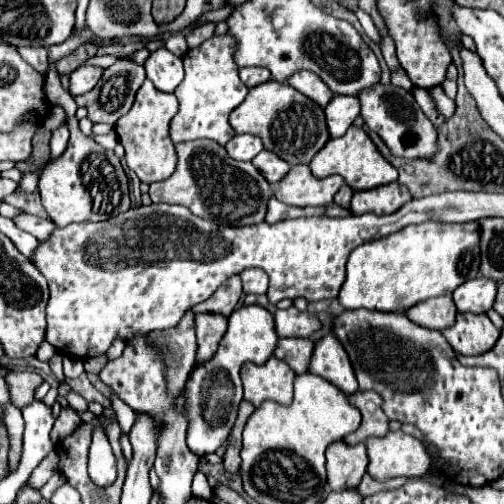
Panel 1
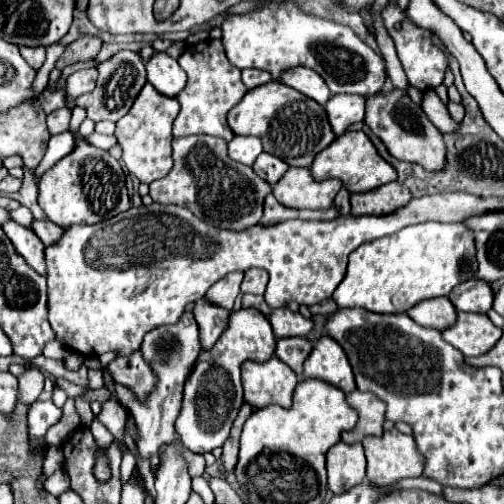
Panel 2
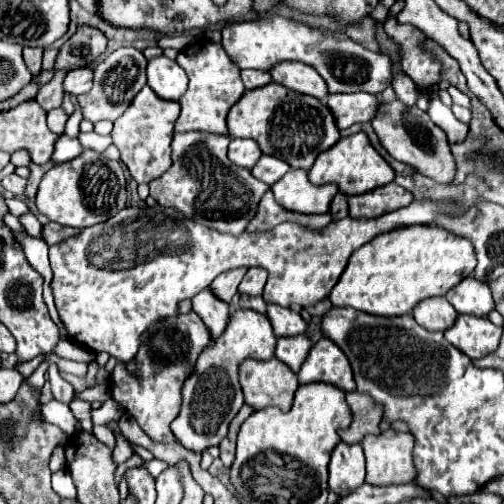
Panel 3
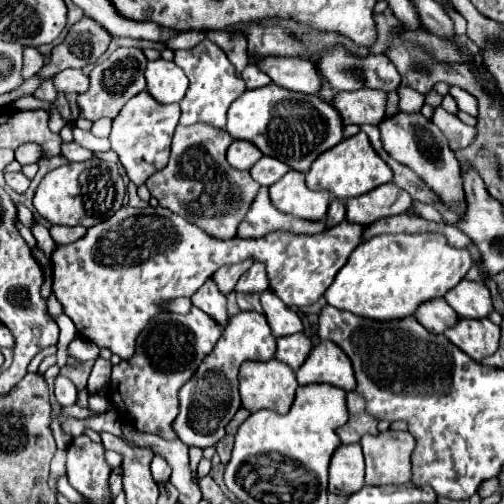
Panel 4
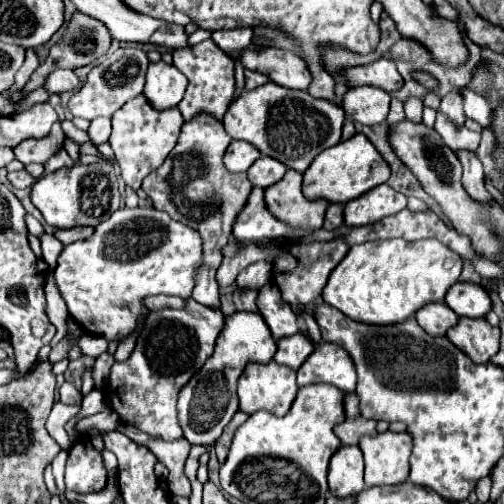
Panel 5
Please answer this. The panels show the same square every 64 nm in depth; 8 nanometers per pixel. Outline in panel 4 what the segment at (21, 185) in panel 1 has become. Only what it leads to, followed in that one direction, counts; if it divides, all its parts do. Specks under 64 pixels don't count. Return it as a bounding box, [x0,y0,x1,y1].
[60,142,92,162]

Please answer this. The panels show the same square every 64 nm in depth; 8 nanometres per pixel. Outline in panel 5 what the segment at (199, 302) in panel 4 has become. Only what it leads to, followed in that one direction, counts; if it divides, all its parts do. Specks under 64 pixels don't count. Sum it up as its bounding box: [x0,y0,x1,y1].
[142,114,254,308]

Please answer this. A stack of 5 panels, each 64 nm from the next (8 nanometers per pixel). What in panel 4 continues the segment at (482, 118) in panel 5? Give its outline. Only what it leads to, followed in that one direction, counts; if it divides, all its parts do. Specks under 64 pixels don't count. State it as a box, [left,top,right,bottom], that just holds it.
[450,86,478,116]

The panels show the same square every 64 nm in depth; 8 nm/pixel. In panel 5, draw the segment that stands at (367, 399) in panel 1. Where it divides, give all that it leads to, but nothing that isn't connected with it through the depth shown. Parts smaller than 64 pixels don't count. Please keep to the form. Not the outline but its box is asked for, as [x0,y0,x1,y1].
[334,392,376,444]

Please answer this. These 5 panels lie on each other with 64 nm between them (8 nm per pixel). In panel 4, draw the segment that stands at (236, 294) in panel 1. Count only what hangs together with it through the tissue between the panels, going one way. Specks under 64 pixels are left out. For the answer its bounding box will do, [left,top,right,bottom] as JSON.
[214,260,252,296]

